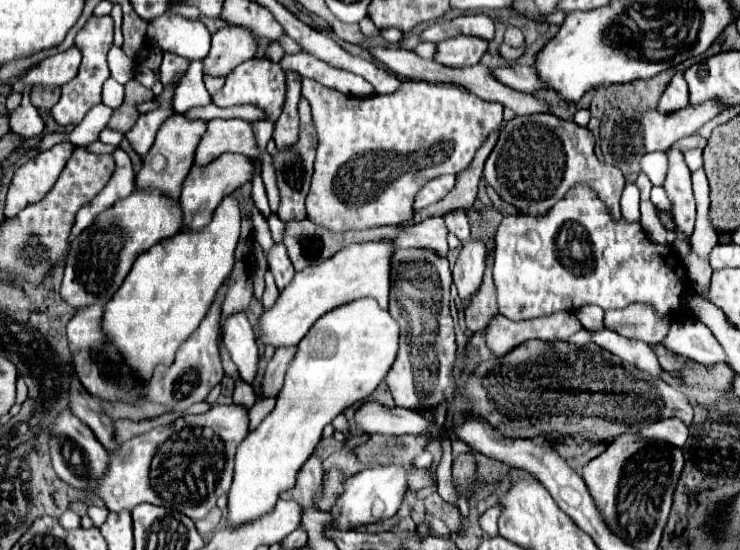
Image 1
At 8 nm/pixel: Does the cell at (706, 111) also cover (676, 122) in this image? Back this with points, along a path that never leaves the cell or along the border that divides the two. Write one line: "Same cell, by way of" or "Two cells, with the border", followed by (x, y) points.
Same cell, by way of (691, 120)

